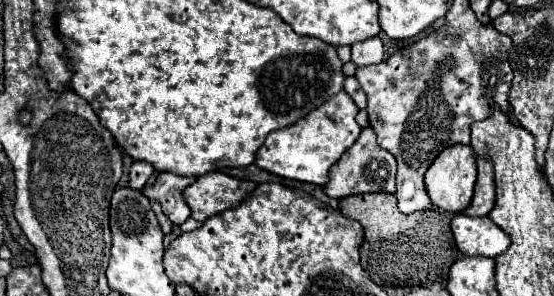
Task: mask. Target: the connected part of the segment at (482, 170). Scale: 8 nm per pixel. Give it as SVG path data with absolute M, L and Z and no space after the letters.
M477 158L477 184L471 204L463 210L469 216L487 216L495 204L495 176L493 176L493 164L485 158Z

